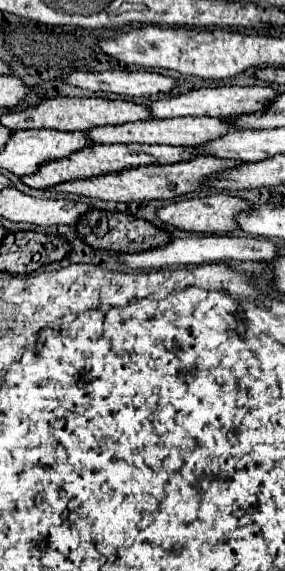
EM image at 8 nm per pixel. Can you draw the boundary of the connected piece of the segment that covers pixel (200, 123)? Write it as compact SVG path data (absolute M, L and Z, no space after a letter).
M176 117L176 119L146 119L146 121L132 121L122 125L104 125L94 127L86 131L86 137L92 143L148 143L148 145L178 145L178 147L192 147L198 143L206 143L210 139L216 139L218 135L224 135L228 131L234 131L232 127L226 127L220 119L214 117Z

